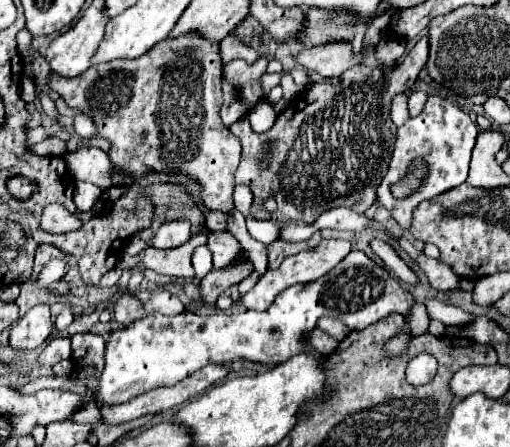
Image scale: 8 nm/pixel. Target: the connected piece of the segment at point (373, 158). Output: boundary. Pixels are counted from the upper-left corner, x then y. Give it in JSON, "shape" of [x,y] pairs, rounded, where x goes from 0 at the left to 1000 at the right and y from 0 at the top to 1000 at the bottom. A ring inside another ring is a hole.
{"shape":[[[825,83],[818,101],[806,110],[806,119],[759,168],[735,145],[700,145],[688,150],[673,172],[676,186],[669,195],[653,195],[645,186],[618,186],[598,213],[578,221],[547,262],[539,284],[527,298],[496,298],[488,266],[476,262],[465,271],[465,280],[453,280],[449,293],[473,315],[473,365],[461,383],[461,409],[484,414],[496,427],[496,454],[492,454],[492,485],[520,490],[520,472],[512,472],[512,450],[524,445],[524,436],[543,432],[543,459],[547,468],[524,485],[543,494],[594,494],[594,499],[618,499],[622,485],[653,463],[684,463],[700,477],[716,477],[735,454],[735,427],[747,414],[771,338],[771,306],[778,298],[775,275],[763,266],[763,239],[767,221],[778,208],[802,204],[814,190],[814,177],[833,150],[833,136],[841,128],[841,96],[837,83]],[[527,320],[539,329],[539,351],[531,360],[531,374],[524,383],[512,383],[500,360],[508,360],[512,324]]]}

